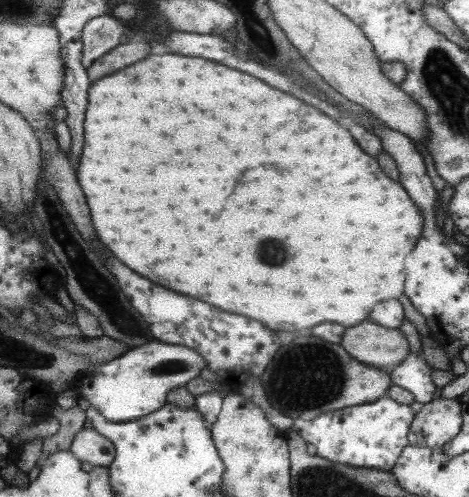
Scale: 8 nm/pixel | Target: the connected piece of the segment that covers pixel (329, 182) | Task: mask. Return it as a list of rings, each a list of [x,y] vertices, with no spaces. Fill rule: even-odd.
[[[148,56],[142,62],[126,66],[108,78],[91,81],[91,84],[92,98],[86,110],[86,144],[76,174],[80,174],[84,194],[88,194],[88,202],[92,202],[96,234],[120,262],[132,266],[132,270],[140,270],[144,278],[152,278],[152,282],[160,282],[160,286],[168,286],[192,298],[204,298],[204,302],[212,302],[212,306],[224,312],[248,314],[248,318],[256,318],[264,322],[264,326],[272,326],[272,330],[286,332],[312,328],[322,322],[336,322],[348,329],[368,318],[372,306],[378,302],[404,294],[404,258],[422,236],[424,216],[402,184],[390,180],[376,158],[364,154],[352,134],[336,120],[250,74],[192,56]]]

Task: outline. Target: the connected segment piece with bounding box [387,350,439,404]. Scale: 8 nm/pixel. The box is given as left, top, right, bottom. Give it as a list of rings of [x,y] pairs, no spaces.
[[[422,350],[418,354],[410,352],[404,362],[389,368],[387,372],[391,376],[392,384],[408,389],[408,392],[414,395],[416,402],[426,404],[439,393],[439,389],[432,381],[433,370],[427,364]]]

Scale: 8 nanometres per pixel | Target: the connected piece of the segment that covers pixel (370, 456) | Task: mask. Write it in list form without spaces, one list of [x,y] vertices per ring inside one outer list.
[[[384,394],[370,404],[330,411],[312,420],[295,420],[292,430],[298,432],[308,444],[313,444],[316,455],[322,458],[356,468],[391,471],[404,447],[410,444],[409,434],[415,416],[410,405],[396,402]]]

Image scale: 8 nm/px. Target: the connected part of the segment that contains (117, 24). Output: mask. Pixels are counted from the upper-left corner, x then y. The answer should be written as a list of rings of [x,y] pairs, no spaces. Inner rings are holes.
[[[100,15],[88,21],[82,34],[84,68],[90,68],[97,58],[118,46],[124,32],[126,26],[112,15]]]

